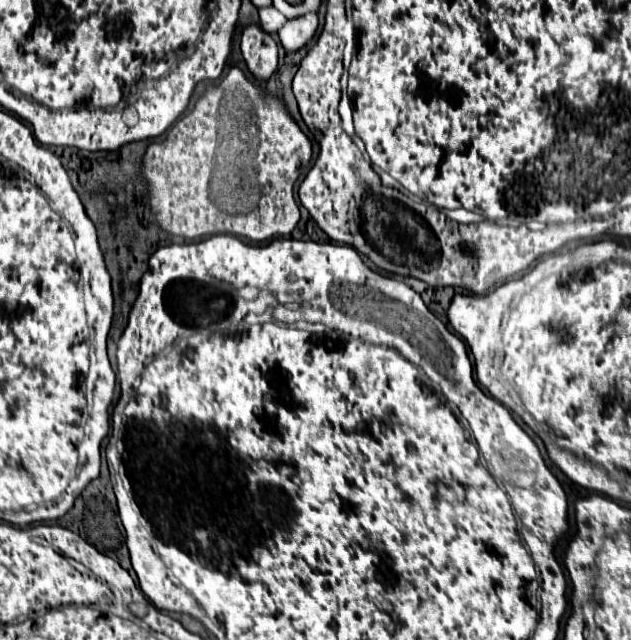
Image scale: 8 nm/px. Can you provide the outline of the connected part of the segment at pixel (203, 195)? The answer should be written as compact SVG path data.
M233 67L221 85L209 87L195 103L195 109L169 129L165 141L147 147L141 173L147 183L151 209L165 231L185 239L231 233L261 243L289 235L295 229L299 207L293 197L293 185L309 161L311 141L287 115L285 103L267 95L241 69Z

